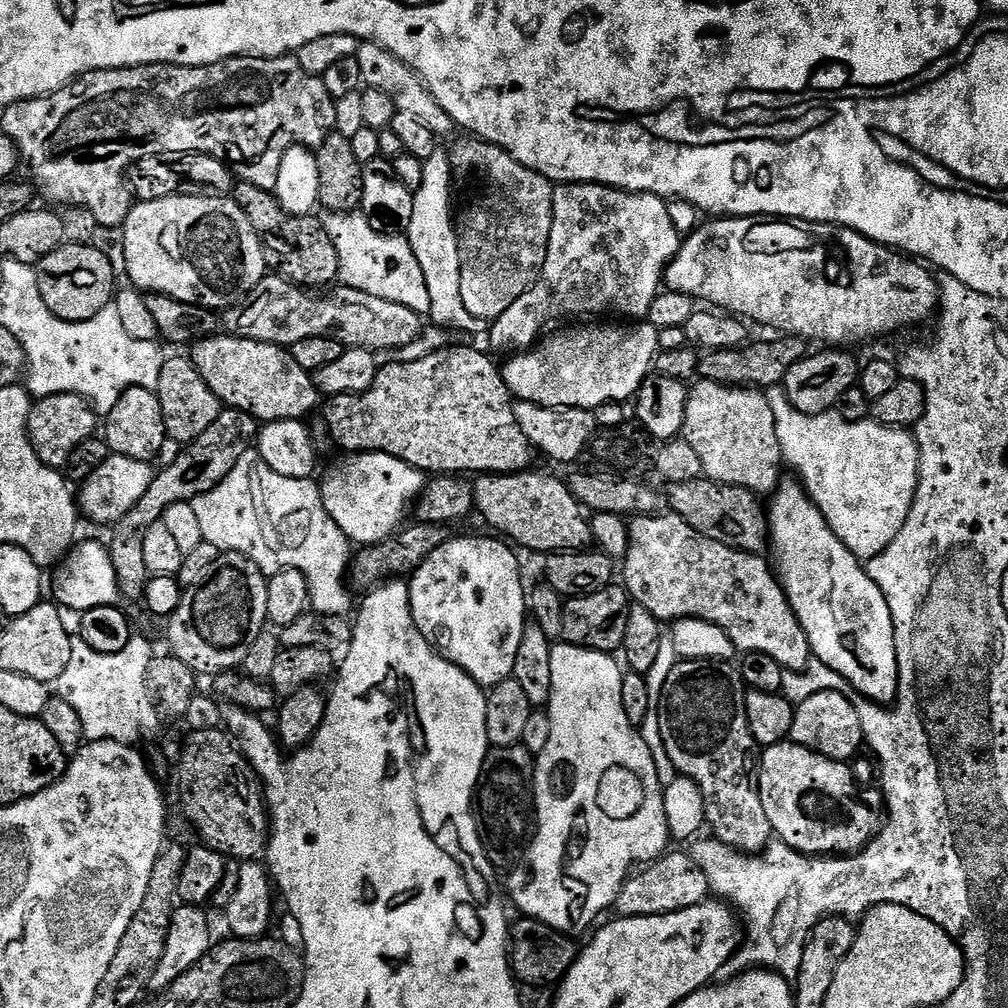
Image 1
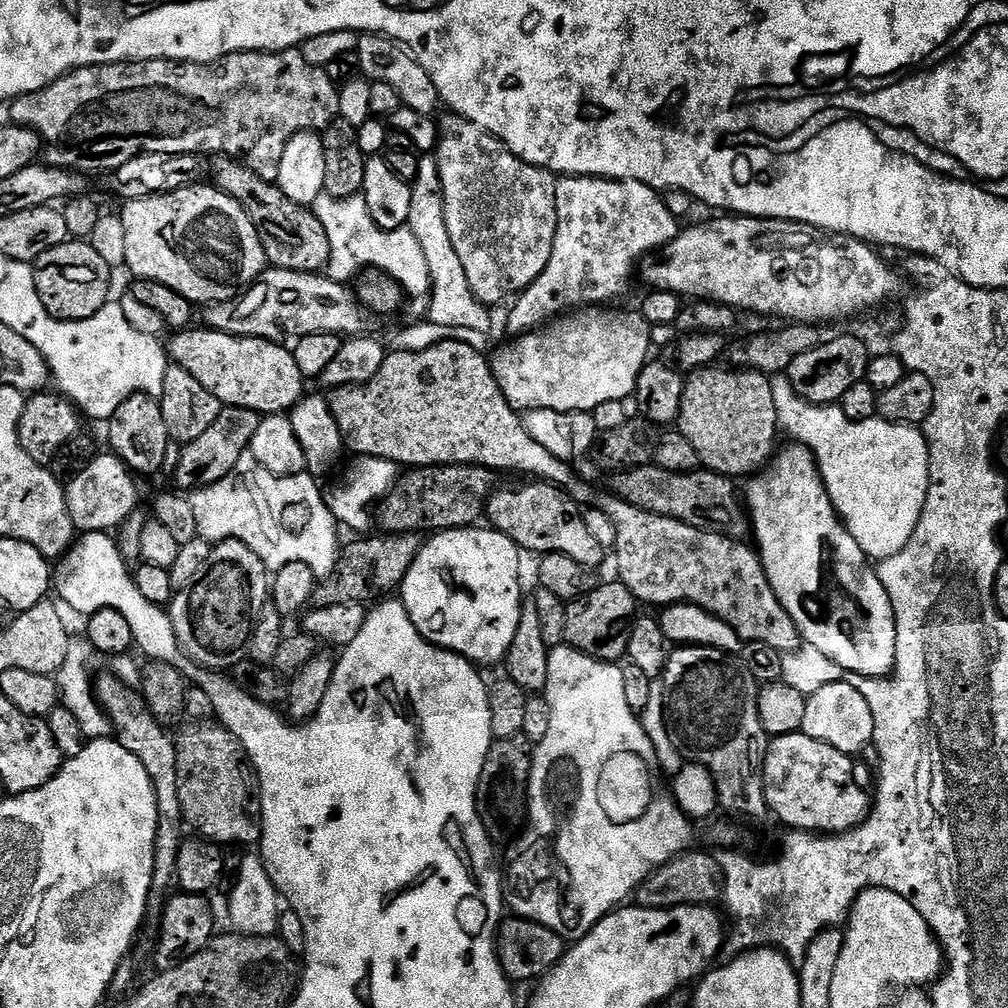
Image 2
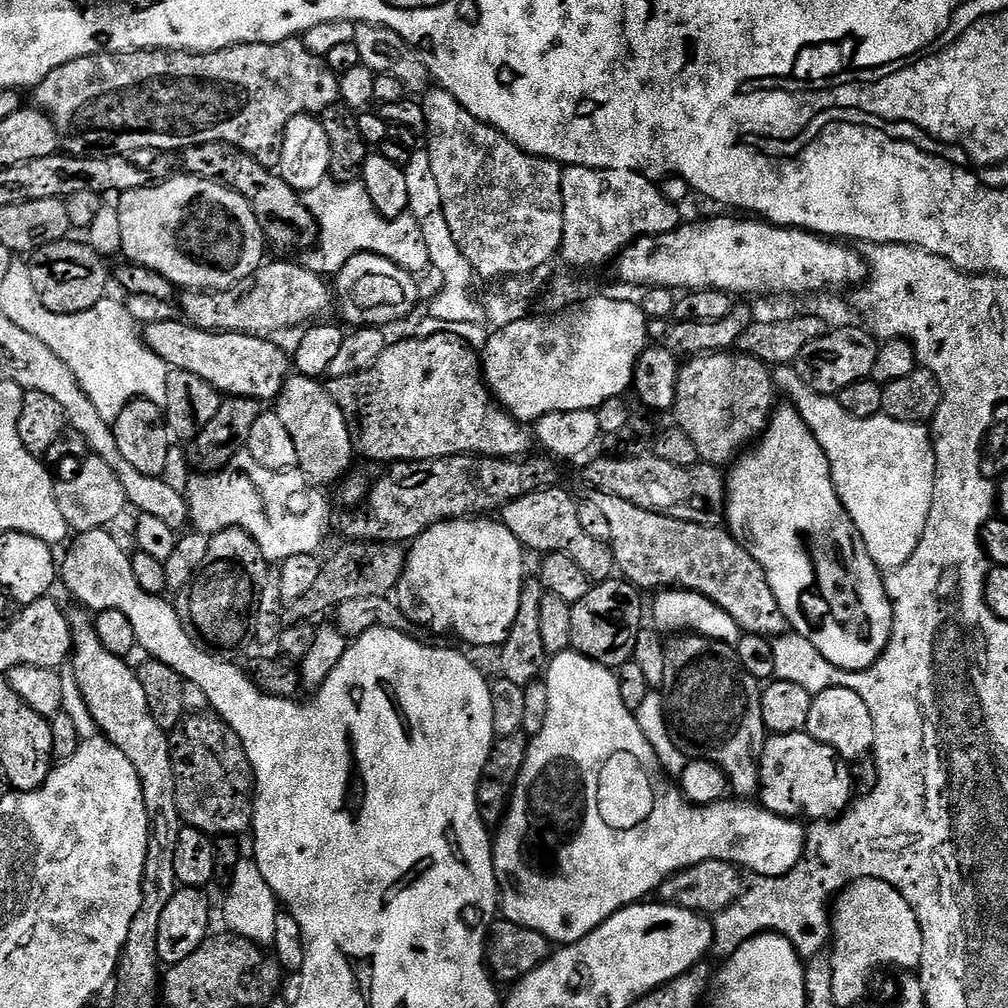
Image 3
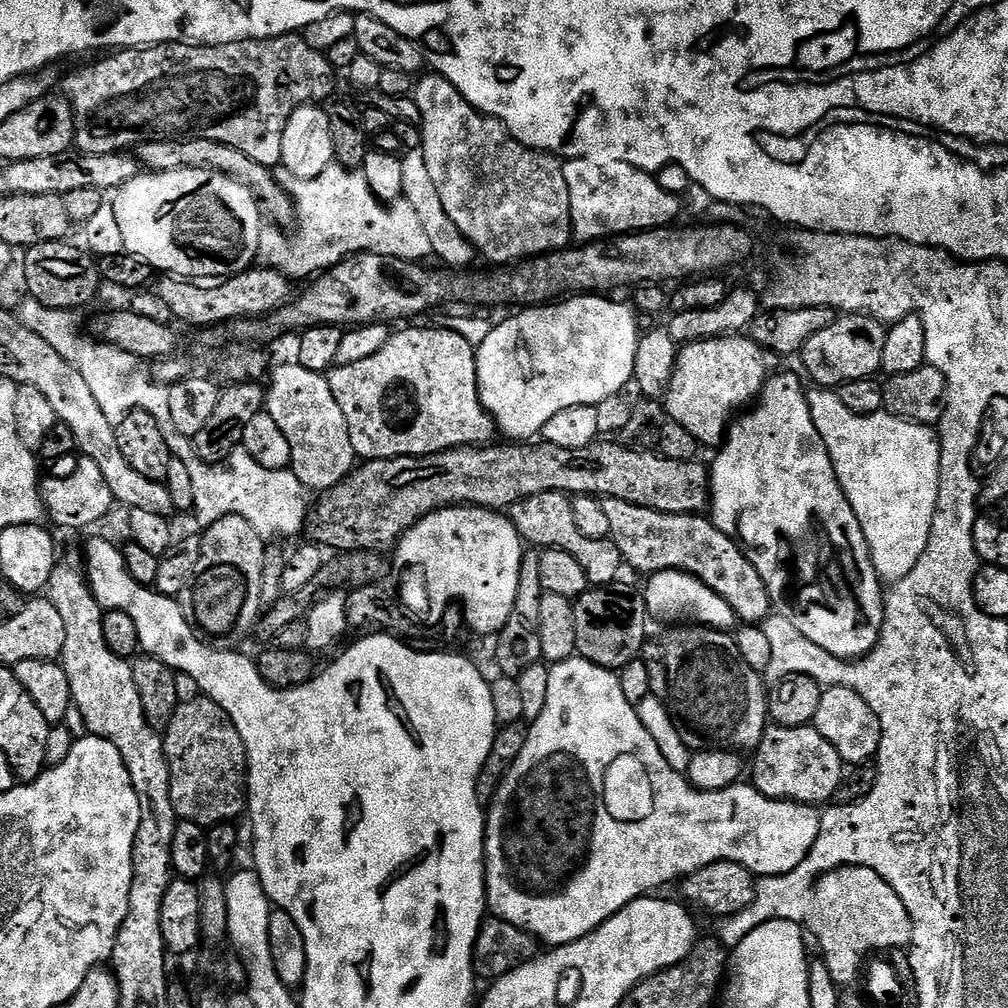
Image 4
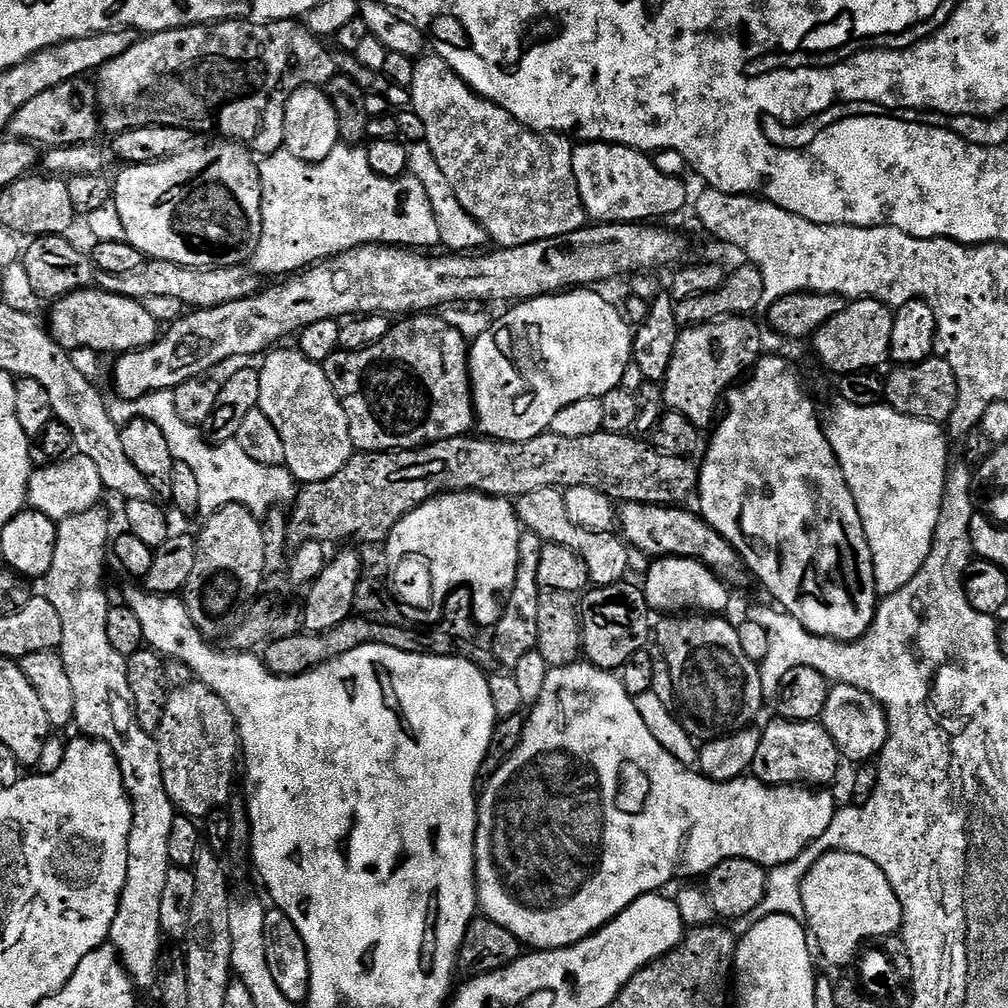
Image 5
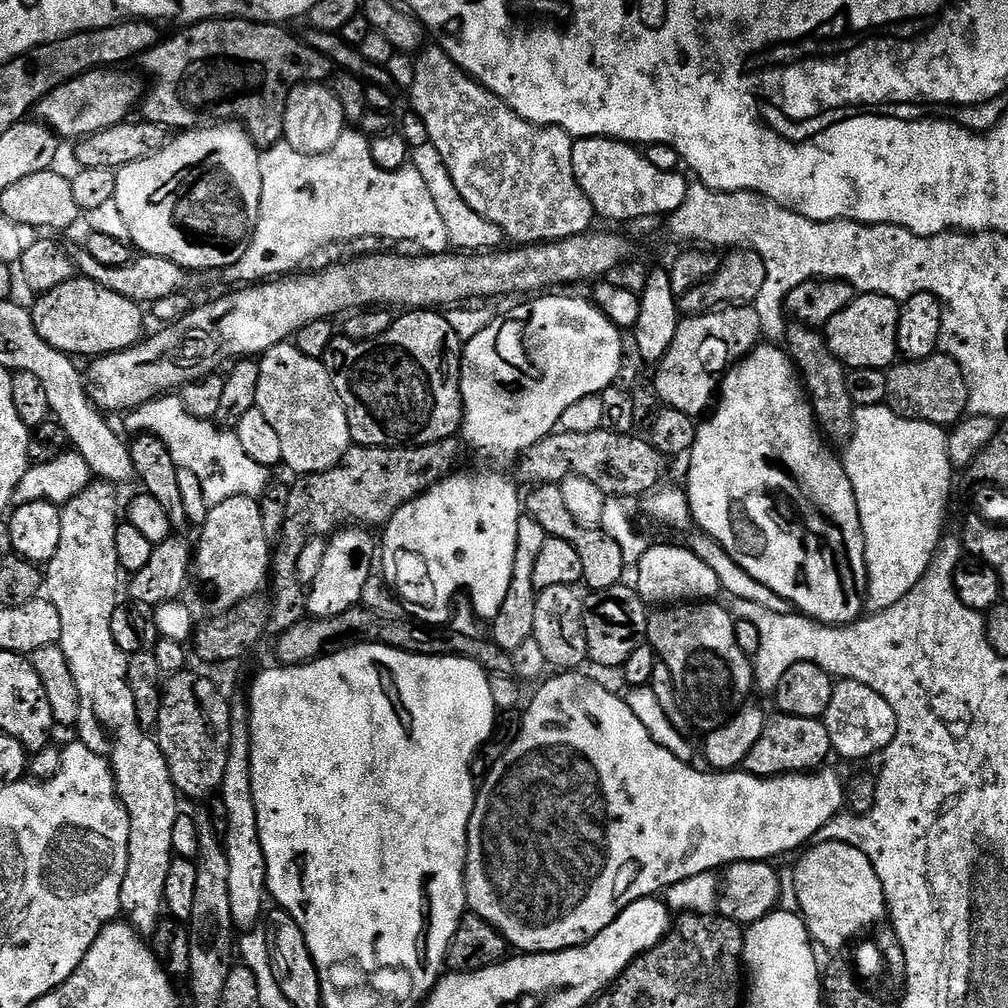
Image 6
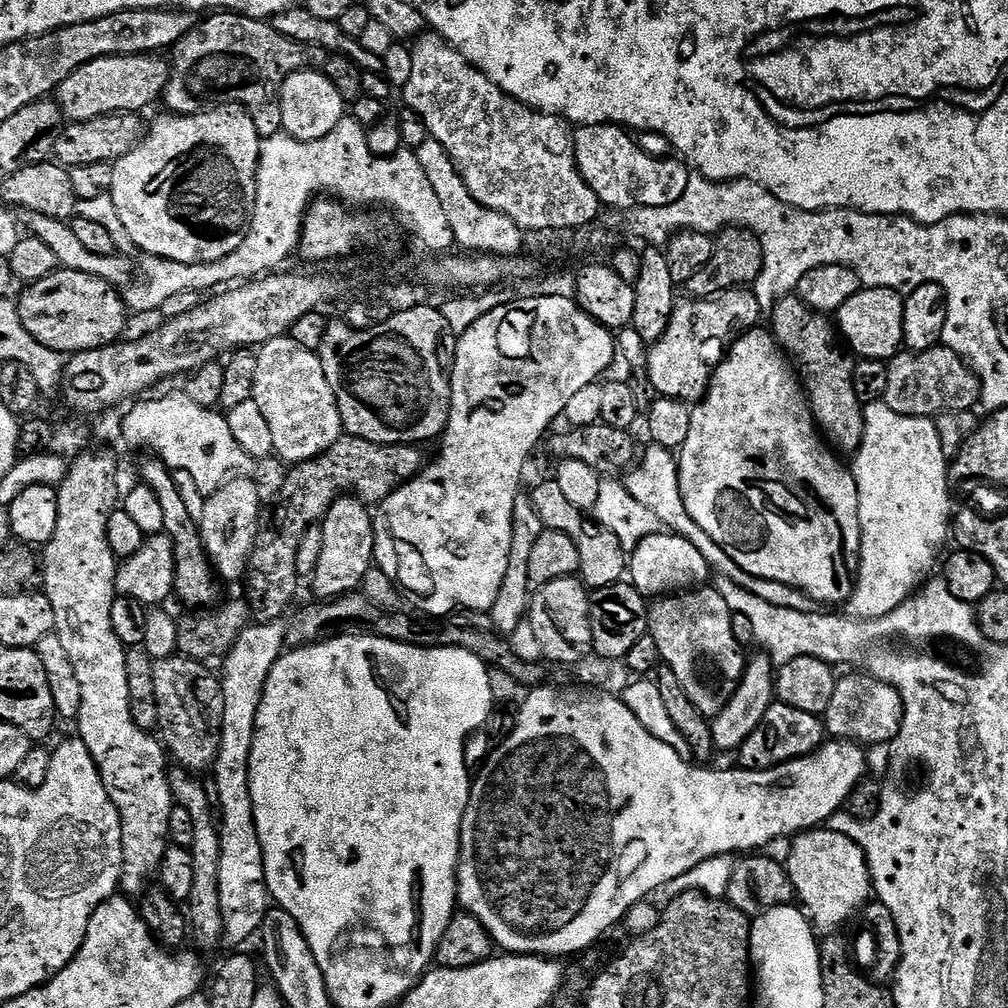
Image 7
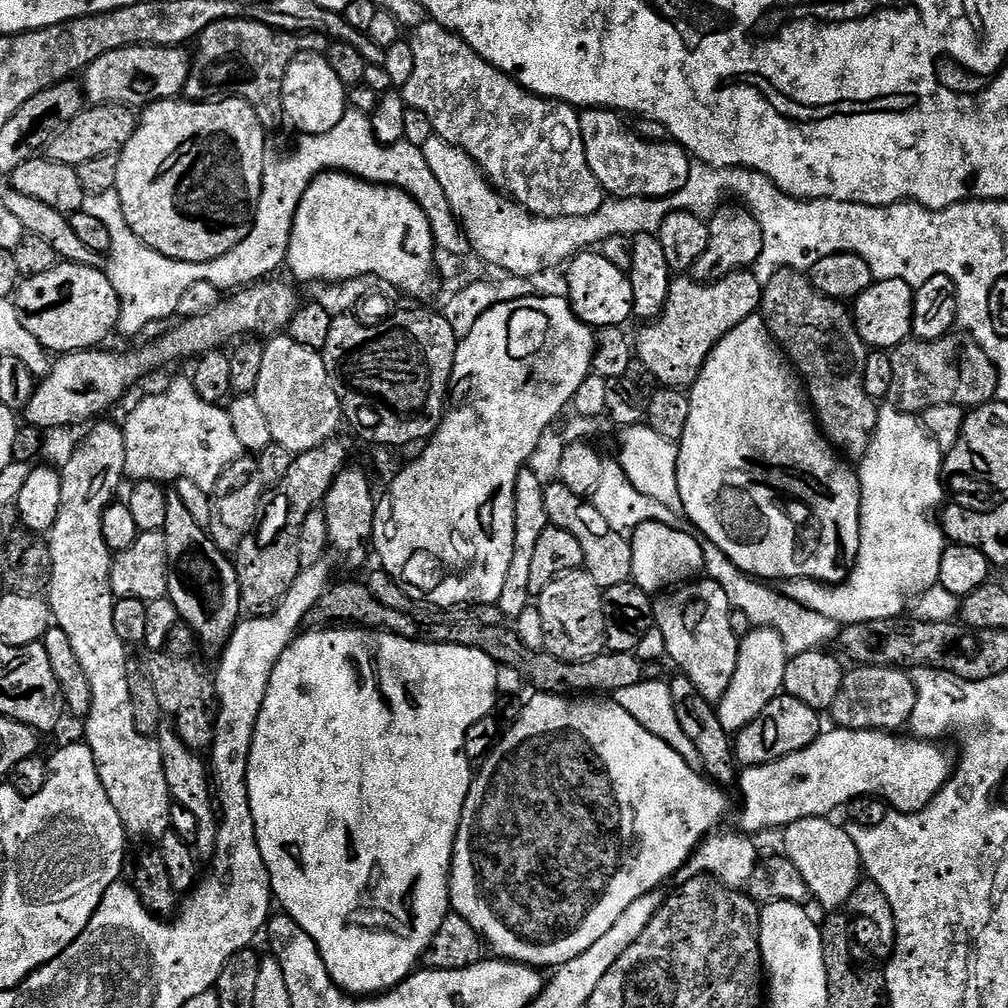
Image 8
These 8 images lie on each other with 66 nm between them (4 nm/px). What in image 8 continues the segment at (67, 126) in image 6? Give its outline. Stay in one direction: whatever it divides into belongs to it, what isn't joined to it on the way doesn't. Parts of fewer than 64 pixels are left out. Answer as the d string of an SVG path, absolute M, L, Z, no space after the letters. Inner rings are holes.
M135 44L102 54L102 58L84 69L82 87L89 105L122 104L126 108L140 110L155 100L177 99L184 91L191 69L192 56L187 47Z

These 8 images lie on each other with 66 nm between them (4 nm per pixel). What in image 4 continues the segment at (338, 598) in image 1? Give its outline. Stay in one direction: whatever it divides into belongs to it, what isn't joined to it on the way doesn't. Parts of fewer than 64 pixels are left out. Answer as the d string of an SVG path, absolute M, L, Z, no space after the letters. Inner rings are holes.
M240 446L240 456L236 456L236 492L194 492L194 517L200 526L207 526L227 516L241 516L265 538L296 536L303 528L305 531L310 520L308 497L308 489L288 468L266 470Z

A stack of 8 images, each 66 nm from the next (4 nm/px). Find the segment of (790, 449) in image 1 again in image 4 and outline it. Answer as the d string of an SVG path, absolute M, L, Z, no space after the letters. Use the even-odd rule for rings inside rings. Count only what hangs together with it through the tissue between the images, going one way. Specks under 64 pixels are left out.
M819 386L809 387L806 395L814 426L818 426L818 434L822 434L826 450L830 450L838 482L862 526L877 576L884 582L906 578L906 574L918 566L918 558L922 558L922 550L926 550L926 542L930 542L930 526L938 506L940 438L937 429L927 424L900 420L883 410L872 416L859 416L842 404L835 391Z

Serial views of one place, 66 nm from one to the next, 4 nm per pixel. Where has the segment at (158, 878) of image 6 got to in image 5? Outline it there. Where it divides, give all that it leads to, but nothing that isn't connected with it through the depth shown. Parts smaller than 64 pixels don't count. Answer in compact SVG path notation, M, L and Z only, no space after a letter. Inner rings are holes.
M97 506L83 512L82 514L74 514L70 518L59 521L56 526L56 545L54 546L54 562L50 562L50 570L48 575L43 577L42 584L46 591L46 599L50 602L50 606L54 606L54 610L58 610L58 618L62 618L62 642L58 649L62 662L66 662L66 675L69 676L71 684L74 686L74 714L76 715L74 724L75 727L80 727L85 737L89 740L101 740L102 743L108 744L110 750L116 755L118 766L122 770L122 778L124 779L124 788L128 792L128 799L132 801L132 829L130 830L130 838L128 839L128 869L126 870L126 886L120 895L120 905L118 906L118 914L114 918L114 926L112 927L112 935L110 937L111 945L120 953L120 960L124 964L128 975L132 977L133 984L137 989L144 988L155 989L157 987L156 973L158 972L158 962L160 961L160 949L162 947L162 933L160 930L160 915L162 914L162 890L166 887L166 874L174 867L170 858L170 826L174 826L174 818L178 814L172 800L168 797L166 786L164 785L164 775L162 774L162 762L160 761L160 748L156 745L153 733L142 730L142 726L136 717L134 710L134 694L130 694L130 678L126 678L127 659L118 654L118 650L114 650L114 646L110 646L110 638L106 635L106 618L108 617L108 609L110 601L108 601L108 592L104 589L104 567L107 566L108 560L110 564L110 535L108 536L108 516L103 512L103 507Z

